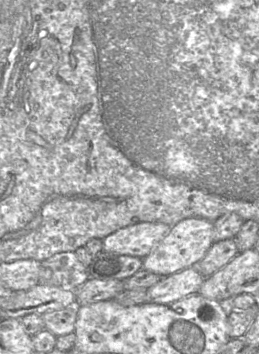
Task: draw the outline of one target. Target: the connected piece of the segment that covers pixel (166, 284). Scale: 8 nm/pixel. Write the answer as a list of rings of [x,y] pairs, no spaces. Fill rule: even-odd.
[[[195,267],[169,275],[146,290],[147,303],[171,304],[197,294],[204,279]]]

